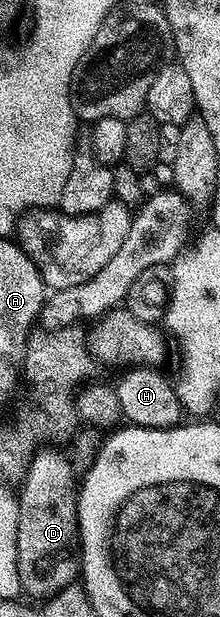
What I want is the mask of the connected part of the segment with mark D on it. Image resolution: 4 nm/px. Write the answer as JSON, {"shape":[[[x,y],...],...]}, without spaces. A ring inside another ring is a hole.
{"shape":[[[55,448],[35,451],[26,474],[21,479],[17,497],[17,570],[26,597],[46,600],[81,574],[79,541],[79,486],[68,455]]]}

